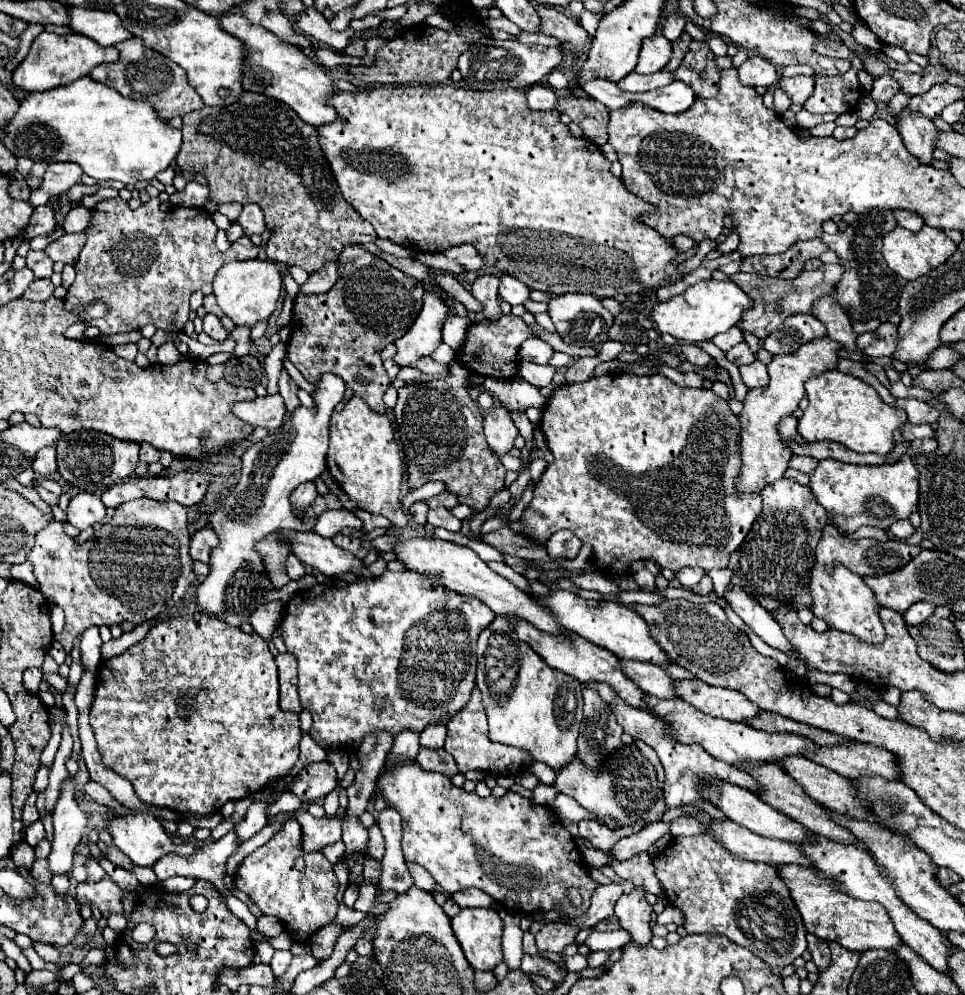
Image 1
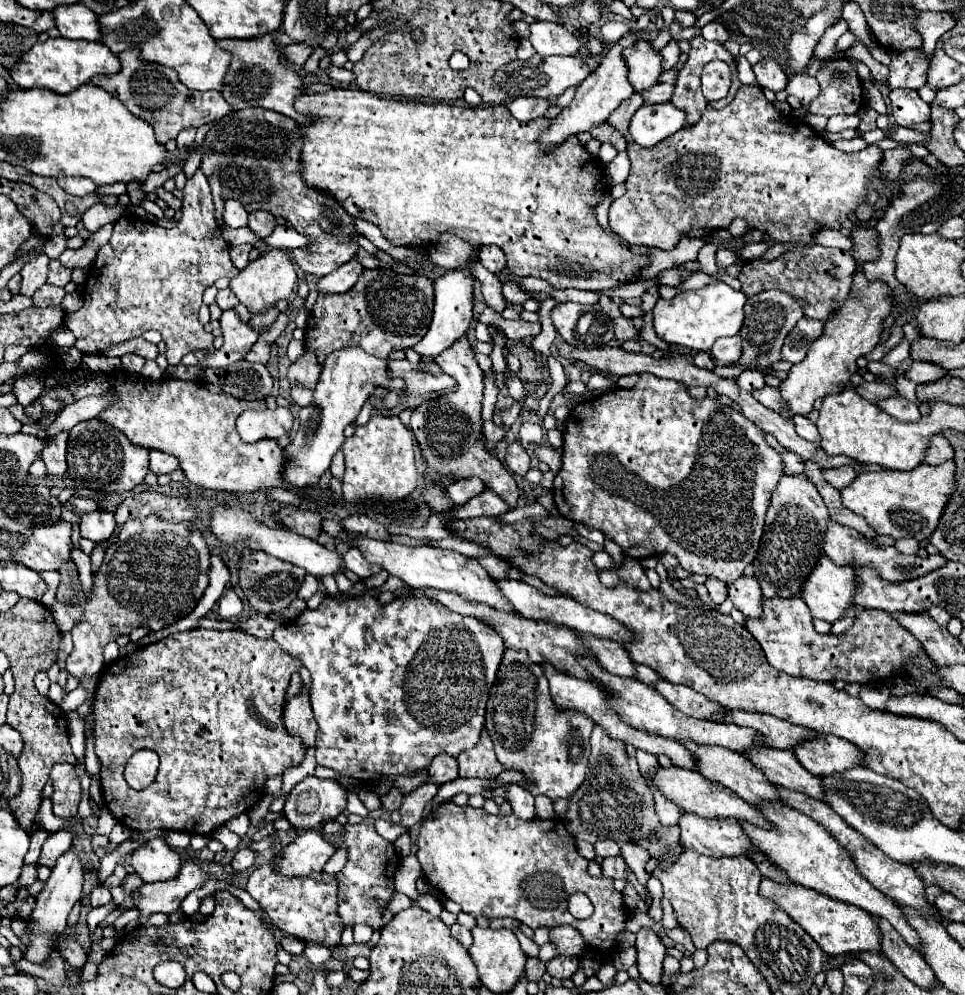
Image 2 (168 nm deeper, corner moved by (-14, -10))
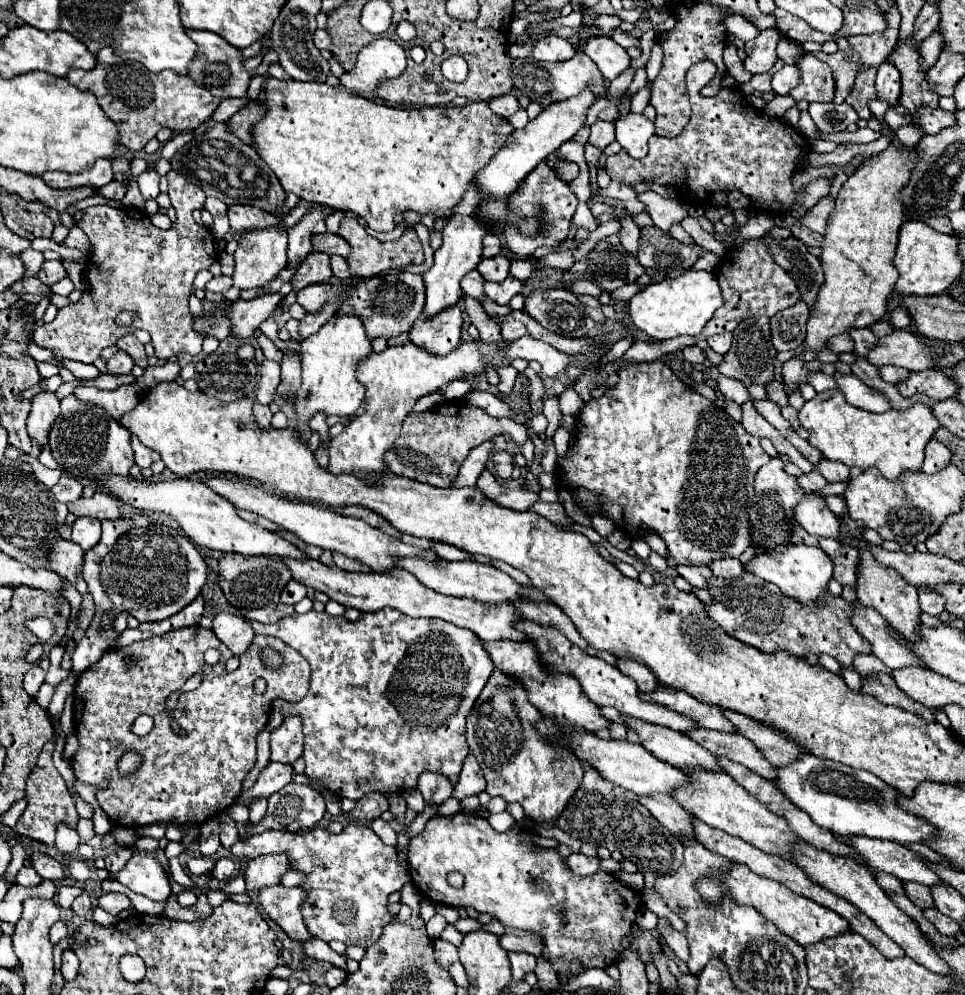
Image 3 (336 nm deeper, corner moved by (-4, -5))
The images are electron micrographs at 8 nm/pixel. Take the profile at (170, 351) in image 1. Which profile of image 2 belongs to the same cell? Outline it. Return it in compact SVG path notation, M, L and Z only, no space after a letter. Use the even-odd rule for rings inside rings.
M200 169L186 181L182 192L182 219L174 229L164 229L136 217L120 217L108 245L100 247L94 261L94 277L88 277L84 285L84 307L74 313L66 313L64 319L64 325L68 325L68 329L76 337L74 347L80 353L102 355L110 345L140 337L148 329L160 331L166 347L170 349L170 365L178 365L180 359L190 351L208 351L212 347L214 335L206 333L198 321L202 293L220 277L236 275L238 269L232 265L228 255L228 243L224 241L220 227L216 225L210 185Z

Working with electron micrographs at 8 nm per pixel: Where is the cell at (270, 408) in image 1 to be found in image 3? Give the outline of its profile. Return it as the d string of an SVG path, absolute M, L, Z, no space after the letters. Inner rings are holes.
M254 404L254 418L256 418L256 424L260 430L268 430L270 428L270 420L272 420L272 412L268 406L262 406L262 404Z

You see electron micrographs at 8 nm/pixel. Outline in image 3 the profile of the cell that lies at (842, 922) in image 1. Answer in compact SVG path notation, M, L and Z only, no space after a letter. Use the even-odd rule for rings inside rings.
M734 864L724 876L724 884L720 884L718 880L702 878L698 882L698 892L708 902L718 902L722 898L722 894L730 894L730 898L734 898L738 904L754 906L770 922L774 922L784 934L788 934L790 938L794 938L802 946L810 946L810 944L822 942L826 938L832 938L836 934L850 930L850 924L840 914L834 914L830 908L818 906L816 902L810 902L808 898L794 894L792 890L786 890L786 886L778 886L778 882L758 878L758 874L754 874L748 866L736 866Z

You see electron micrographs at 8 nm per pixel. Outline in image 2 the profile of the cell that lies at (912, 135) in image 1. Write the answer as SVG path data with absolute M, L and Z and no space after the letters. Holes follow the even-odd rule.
M904 89L890 91L890 109L892 117L902 127L928 121L930 117L930 105L920 99L918 91L904 91Z

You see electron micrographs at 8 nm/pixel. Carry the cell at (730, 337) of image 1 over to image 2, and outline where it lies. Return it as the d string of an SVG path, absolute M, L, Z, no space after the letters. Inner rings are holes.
M740 335L718 339L712 345L710 355L716 359L718 365L732 365L732 363L736 363L740 359L740 355L742 355L742 339L740 339Z

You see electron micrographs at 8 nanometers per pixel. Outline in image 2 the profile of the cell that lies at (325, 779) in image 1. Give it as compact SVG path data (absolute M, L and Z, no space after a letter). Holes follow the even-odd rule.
M306 777L284 803L284 817L294 829L318 829L346 809L346 789L336 781Z

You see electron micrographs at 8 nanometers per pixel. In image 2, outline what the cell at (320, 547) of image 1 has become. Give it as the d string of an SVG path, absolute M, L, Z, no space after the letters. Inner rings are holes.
M216 505L210 513L210 531L214 533L214 537L226 545L232 543L242 543L252 551L264 551L276 559L288 561L296 567L306 569L310 575L320 577L320 575L334 575L340 567L342 557L336 551L330 551L326 547L322 547L320 543L308 539L308 537L300 537L288 529L270 529L264 527L262 521L258 521L250 511L240 509L240 507L232 507L232 505Z

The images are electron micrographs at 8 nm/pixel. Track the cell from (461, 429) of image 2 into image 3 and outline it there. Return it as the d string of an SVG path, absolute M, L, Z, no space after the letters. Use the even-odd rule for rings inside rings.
M454 306L454 310L446 310L446 314L440 314L440 318L432 318L430 322L426 322L426 318L420 314L418 322L414 322L410 330L410 340L430 354L446 356L458 348L460 328L462 312L458 306Z

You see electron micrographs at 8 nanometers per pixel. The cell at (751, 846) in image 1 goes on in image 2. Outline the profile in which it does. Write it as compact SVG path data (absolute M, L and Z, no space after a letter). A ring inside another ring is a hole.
M682 813L678 819L680 845L708 857L736 857L756 851L736 821L704 819L692 813Z

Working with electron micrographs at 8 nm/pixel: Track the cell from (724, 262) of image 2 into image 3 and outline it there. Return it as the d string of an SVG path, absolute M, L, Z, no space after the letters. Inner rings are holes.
M656 226L642 230L638 262L644 268L658 270L660 276L666 276L674 270L688 270L698 258L702 258L702 254L702 246L682 244Z

